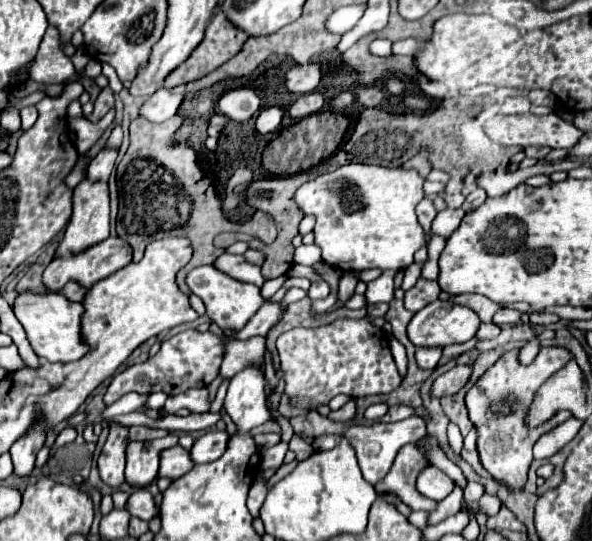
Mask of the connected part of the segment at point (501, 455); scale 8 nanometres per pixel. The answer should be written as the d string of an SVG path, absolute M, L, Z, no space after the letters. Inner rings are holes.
M549 345L549 347L539 347L537 357L533 363L523 365L519 361L519 351L521 349L511 349L503 353L481 377L479 381L467 391L465 395L465 405L469 411L469 419L475 425L477 431L477 451L481 457L483 467L493 475L493 479L501 481L507 485L511 493L521 493L527 483L527 471L533 461L533 445L535 441L549 431L551 427L563 423L565 419L571 417L569 411L557 411L547 423L541 423L539 427L529 427L527 425L527 411L533 403L533 397L537 389L559 369L565 367L573 359L573 353L565 347L559 345ZM503 403L509 403L503 407Z

